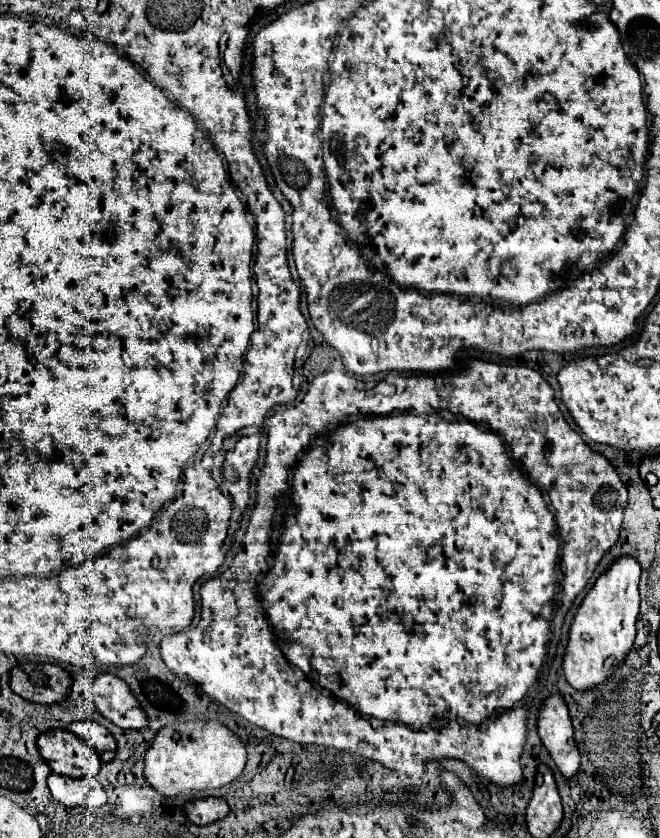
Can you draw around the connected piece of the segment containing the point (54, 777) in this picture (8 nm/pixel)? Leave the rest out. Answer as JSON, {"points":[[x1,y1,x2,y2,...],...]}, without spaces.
{"points":[[50,774,48,788,56,802,64,806,104,806,106,804,106,792,102,790,102,784,90,776,82,778,68,778,60,774]]}

